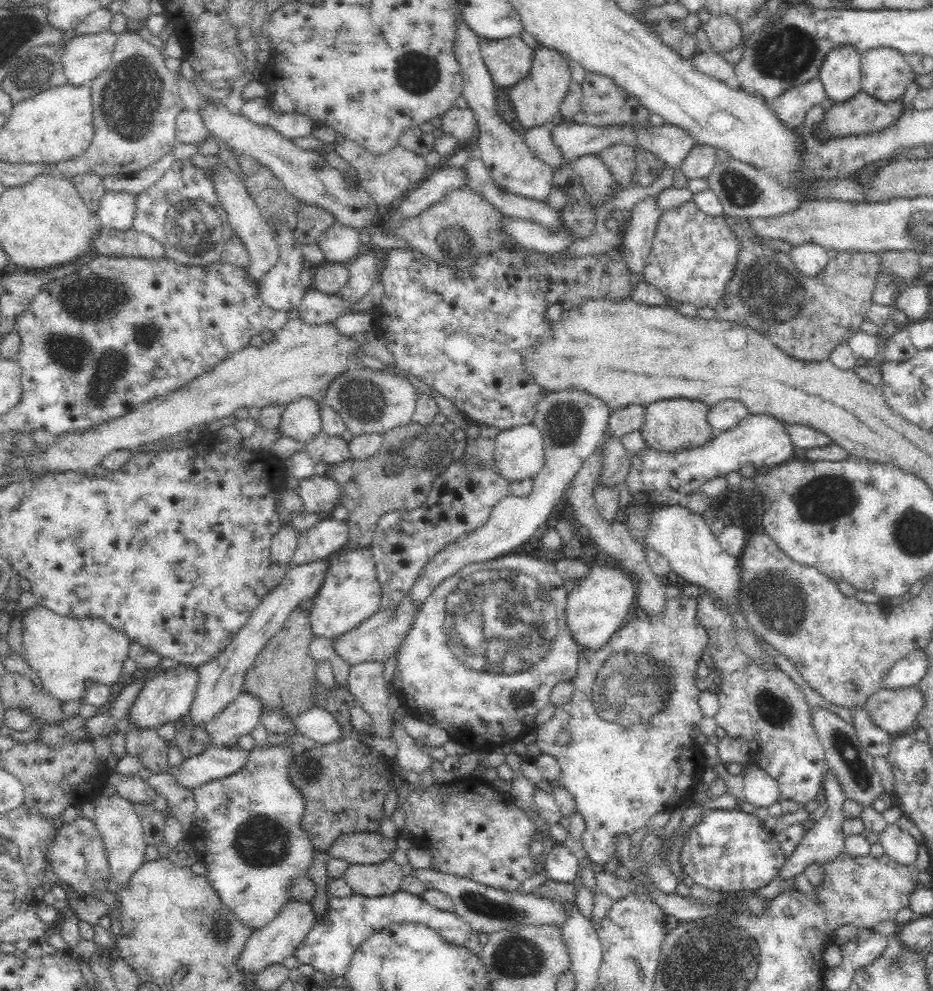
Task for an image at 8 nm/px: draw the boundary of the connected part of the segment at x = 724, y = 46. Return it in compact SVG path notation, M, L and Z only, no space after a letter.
M725 14L712 16L703 28L706 30L708 42L712 47L710 52L716 55L726 54L741 44L740 24Z

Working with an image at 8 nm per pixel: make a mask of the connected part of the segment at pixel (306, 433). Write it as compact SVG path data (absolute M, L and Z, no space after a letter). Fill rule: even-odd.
M300 398L284 406L279 430L283 436L305 443L321 431L320 402Z

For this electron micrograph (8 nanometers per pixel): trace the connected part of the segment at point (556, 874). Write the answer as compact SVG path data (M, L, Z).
M556 843L542 864L547 878L560 882L572 882L578 874L580 861L564 843Z

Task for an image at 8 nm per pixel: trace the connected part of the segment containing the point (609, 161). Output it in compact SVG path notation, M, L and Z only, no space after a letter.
M613 145L598 154L615 179L617 187L626 187L632 184L634 170L636 170L636 152L635 148Z

